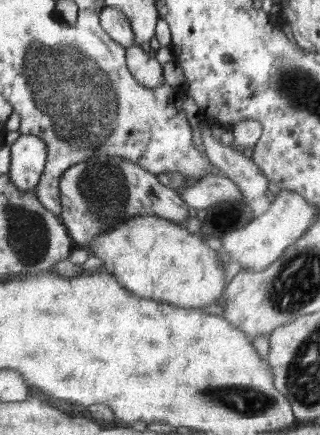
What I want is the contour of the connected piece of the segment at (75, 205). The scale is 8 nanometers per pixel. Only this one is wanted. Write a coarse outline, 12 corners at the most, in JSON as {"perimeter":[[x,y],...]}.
{"perimeter":[[130,159],[71,166],[63,223],[78,247],[138,216],[189,217],[178,189]]}

